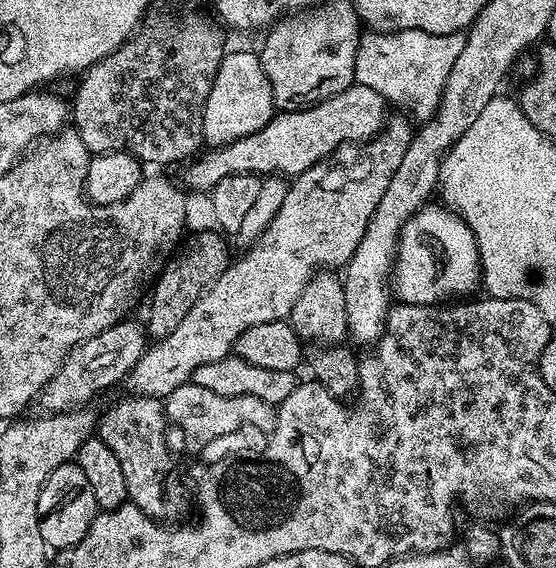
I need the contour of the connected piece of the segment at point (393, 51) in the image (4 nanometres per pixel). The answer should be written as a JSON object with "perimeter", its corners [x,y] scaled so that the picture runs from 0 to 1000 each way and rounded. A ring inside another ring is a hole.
{"perimeter":[[[759,51],[658,56],[638,97],[635,141],[685,164],[701,183],[730,185],[743,197],[745,215],[770,213],[791,181],[808,121],[833,90],[836,69],[835,56],[782,62]]]}

